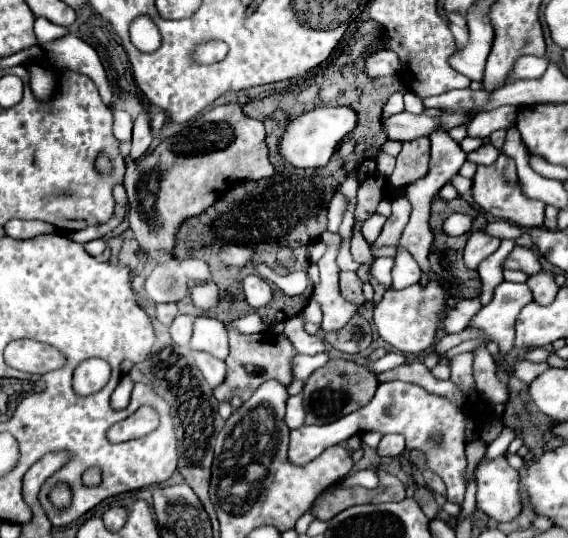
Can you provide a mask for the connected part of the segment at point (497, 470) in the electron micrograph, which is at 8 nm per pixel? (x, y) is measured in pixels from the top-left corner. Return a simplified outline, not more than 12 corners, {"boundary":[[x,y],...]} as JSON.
{"boundary":[[506,456],[476,464],[476,506],[512,522]]}

